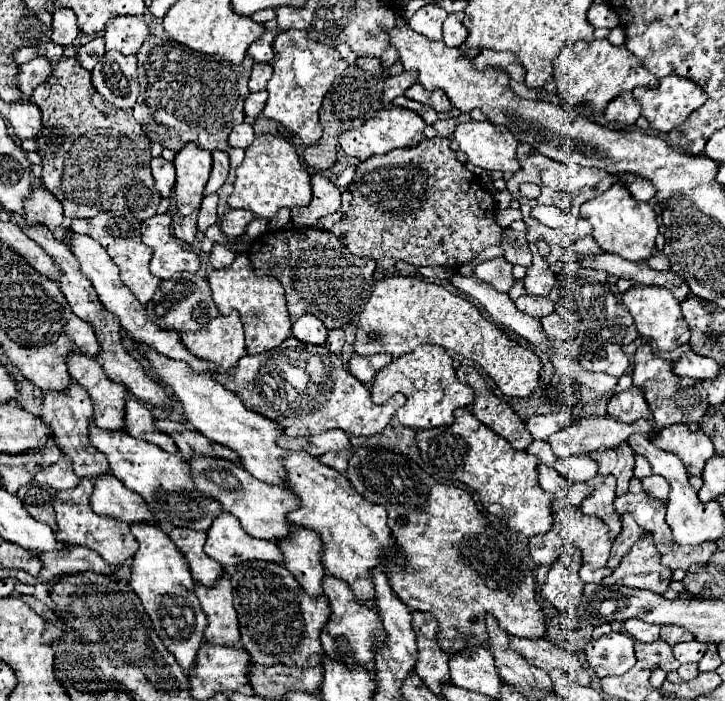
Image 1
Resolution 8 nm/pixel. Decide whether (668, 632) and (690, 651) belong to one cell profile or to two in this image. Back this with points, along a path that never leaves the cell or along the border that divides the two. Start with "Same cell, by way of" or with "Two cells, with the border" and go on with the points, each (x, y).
Two cells, with the border (673, 647), (676, 646), (676, 644), (682, 642), (689, 642), (694, 639)

